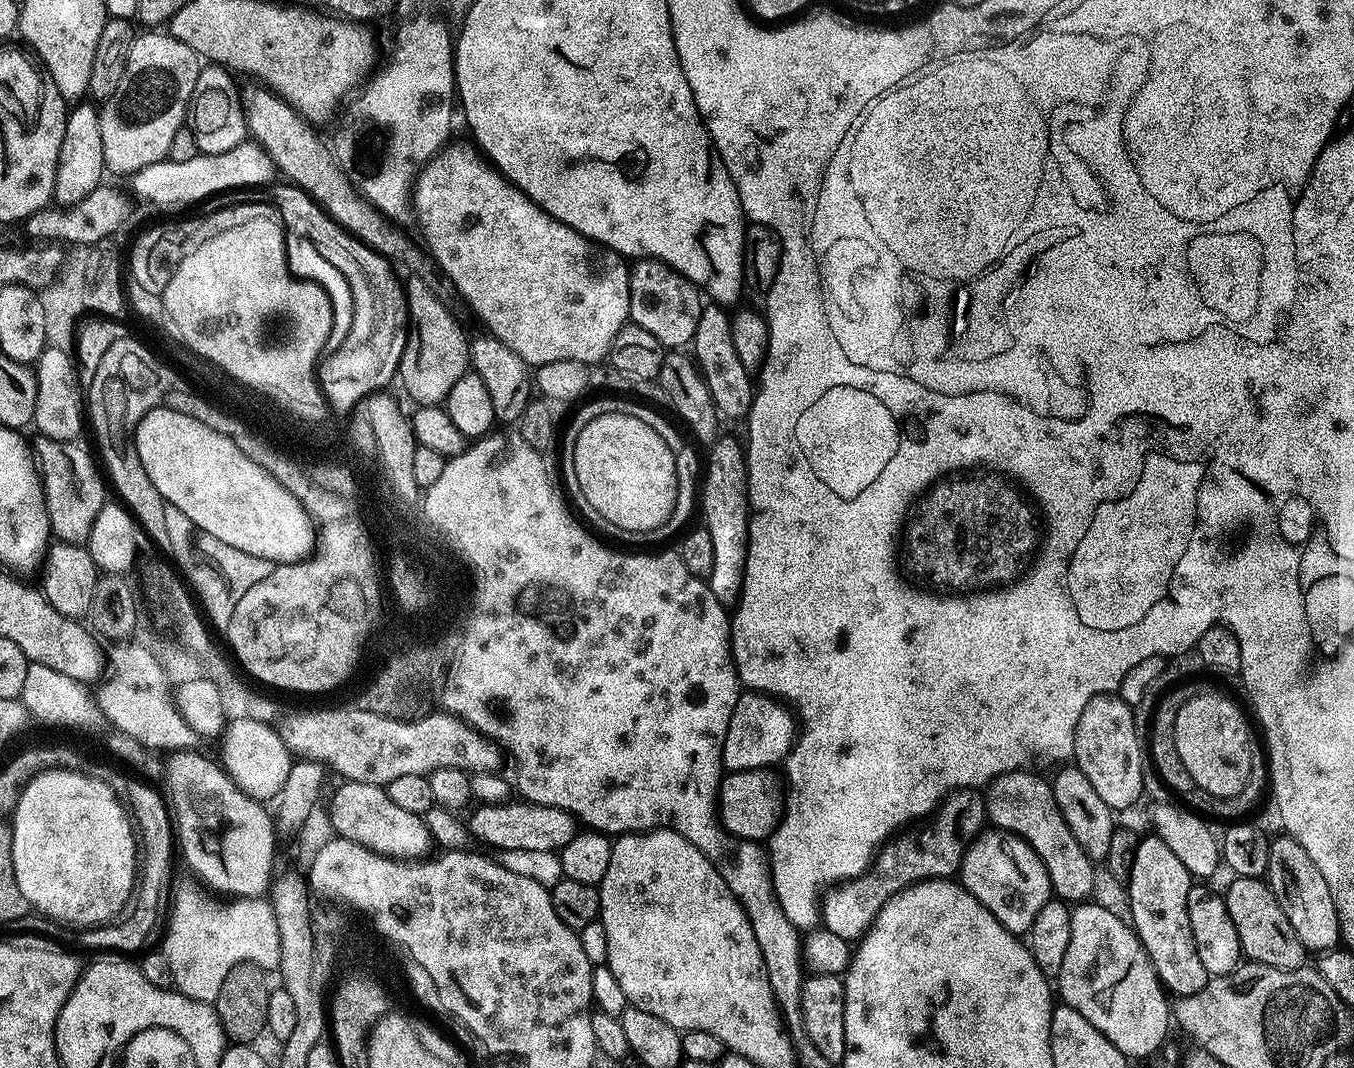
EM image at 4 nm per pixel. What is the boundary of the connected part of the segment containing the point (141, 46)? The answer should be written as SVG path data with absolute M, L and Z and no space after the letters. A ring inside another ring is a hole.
M148 30L145 34L137 35L130 46L130 58L126 62L126 74L122 82L118 82L118 90L109 100L99 105L100 134L102 136L102 154L104 166L109 173L141 172L146 166L156 164L165 159L174 140L174 134L186 124L186 117L190 112L192 95L196 79L202 67L201 57L197 56L186 42L178 42L171 34L164 30Z

